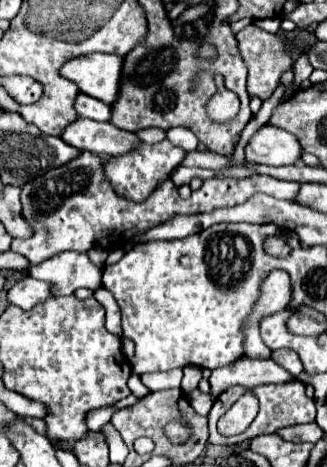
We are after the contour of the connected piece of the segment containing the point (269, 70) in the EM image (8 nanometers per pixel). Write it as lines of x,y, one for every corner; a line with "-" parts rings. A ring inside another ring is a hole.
255,25
245,27
243,31
237,33
237,41
239,41
239,49
241,55
245,57
245,63
249,67
249,77
247,77
247,93
251,97
259,97
261,101
269,99
273,95
273,91
279,87
281,75
285,71
293,69
293,57
291,51
285,47
285,41
279,39
277,35
271,35

